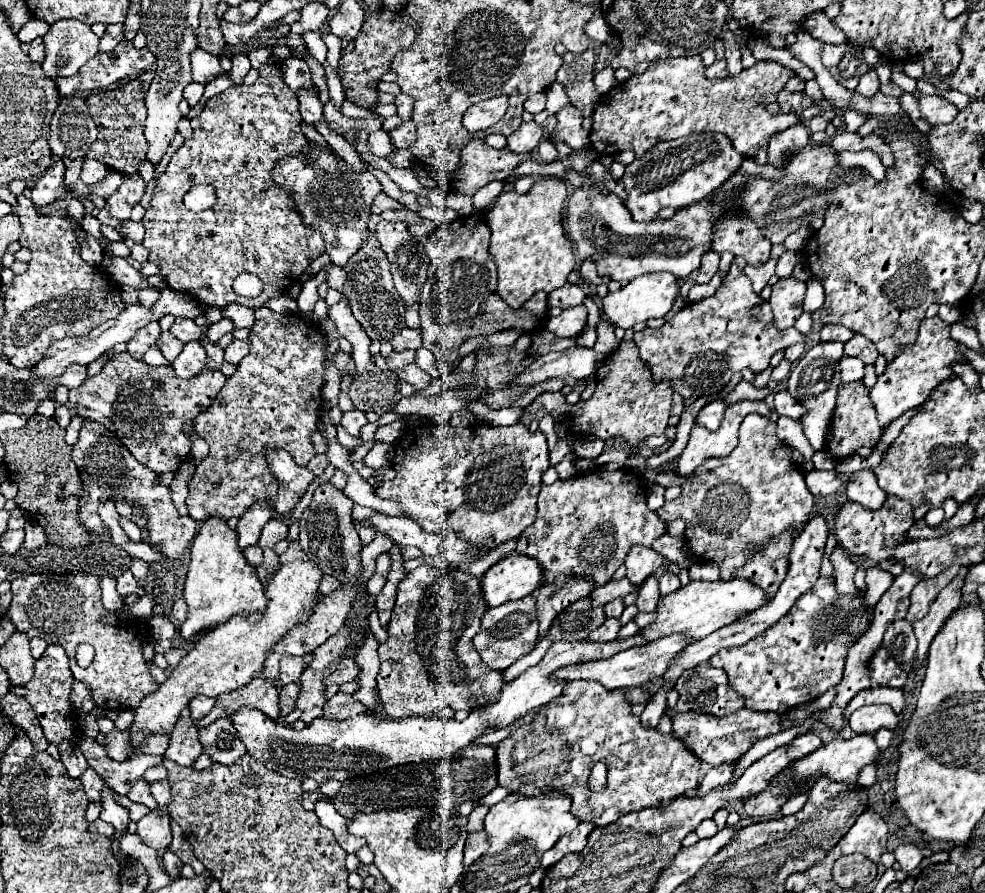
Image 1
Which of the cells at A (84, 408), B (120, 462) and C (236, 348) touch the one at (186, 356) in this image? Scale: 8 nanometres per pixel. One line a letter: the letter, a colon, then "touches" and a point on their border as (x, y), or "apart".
A: touches (182, 376)
B: apart
C: apart

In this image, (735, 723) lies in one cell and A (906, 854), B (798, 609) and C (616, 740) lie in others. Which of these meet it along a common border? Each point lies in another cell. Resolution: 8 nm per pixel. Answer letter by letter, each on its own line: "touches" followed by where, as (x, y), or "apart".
A: apart
B: touches (762, 710)
C: touches (685, 747)

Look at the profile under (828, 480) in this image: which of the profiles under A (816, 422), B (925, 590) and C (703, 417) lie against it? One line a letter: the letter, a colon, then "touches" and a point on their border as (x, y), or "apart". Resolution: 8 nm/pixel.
A: apart
B: apart
C: apart

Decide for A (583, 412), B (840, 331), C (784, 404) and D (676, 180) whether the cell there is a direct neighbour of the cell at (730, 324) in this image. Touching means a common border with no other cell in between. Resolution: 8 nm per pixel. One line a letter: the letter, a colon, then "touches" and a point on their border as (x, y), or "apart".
A: touches (650, 370)
B: apart
C: apart
D: apart

